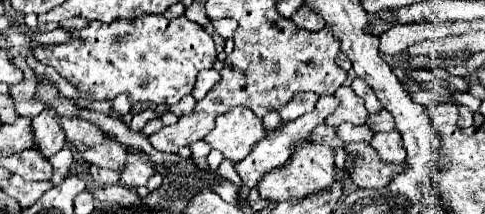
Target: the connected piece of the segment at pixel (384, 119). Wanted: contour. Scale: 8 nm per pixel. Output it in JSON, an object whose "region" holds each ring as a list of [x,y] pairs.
{"region":[[[384,109],[384,111],[380,111],[380,113],[376,113],[376,115],[370,115],[368,117],[368,125],[378,133],[378,131],[390,131],[390,129],[394,129],[394,117]]]}

